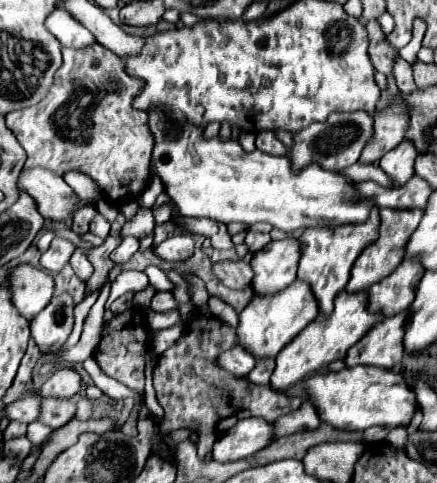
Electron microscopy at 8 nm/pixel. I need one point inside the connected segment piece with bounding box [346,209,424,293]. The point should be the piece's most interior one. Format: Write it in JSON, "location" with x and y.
{"location":[379,260]}

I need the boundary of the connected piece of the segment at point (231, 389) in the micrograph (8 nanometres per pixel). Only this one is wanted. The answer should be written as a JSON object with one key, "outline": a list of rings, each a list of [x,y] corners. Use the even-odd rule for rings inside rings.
{"outline":[[[198,313],[192,317],[192,321],[188,321],[188,327],[188,333],[158,359],[154,369],[156,399],[166,413],[160,425],[162,433],[170,433],[176,429],[190,429],[198,433],[198,457],[206,459],[216,441],[216,425],[218,421],[226,419],[226,405],[232,407],[232,411],[248,409],[254,417],[262,417],[269,422],[301,406],[301,397],[288,396],[270,387],[254,385],[246,377],[234,377],[218,365],[220,353],[238,345],[234,329],[230,329],[218,319],[200,317]]]}

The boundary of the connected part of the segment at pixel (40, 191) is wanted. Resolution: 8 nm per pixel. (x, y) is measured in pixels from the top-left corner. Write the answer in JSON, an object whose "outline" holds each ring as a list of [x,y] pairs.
{"outline":[[[32,167],[22,169],[18,177],[18,189],[28,193],[44,219],[62,221],[72,217],[78,197],[62,177],[54,177],[48,169]]]}

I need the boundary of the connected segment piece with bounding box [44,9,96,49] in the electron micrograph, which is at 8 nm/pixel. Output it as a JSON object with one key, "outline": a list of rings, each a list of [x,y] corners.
{"outline":[[[56,9],[54,13],[50,13],[44,25],[64,47],[80,49],[96,43],[94,37],[90,37],[90,31],[82,23],[68,17],[68,13],[62,9]]]}

